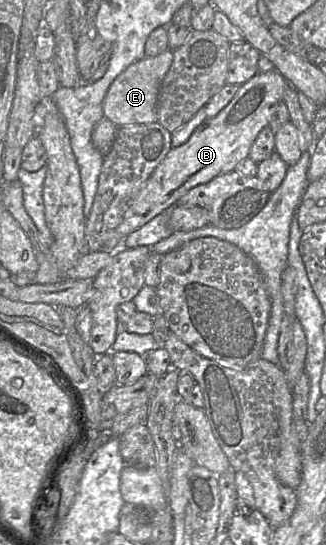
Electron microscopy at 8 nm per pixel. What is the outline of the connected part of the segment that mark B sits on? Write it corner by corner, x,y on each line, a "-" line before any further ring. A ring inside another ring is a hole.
276,69
266,73
257,73
248,82
241,85
239,91
229,104
215,117
207,118
197,127
186,143
178,147
173,147
145,182
130,204
124,220
116,228
122,241
158,214
165,210
171,210
177,204
178,200
192,188
209,183
220,175
235,171
236,166
249,157
251,146
260,131
269,126
278,105
284,101
284,92
288,85
288,81

